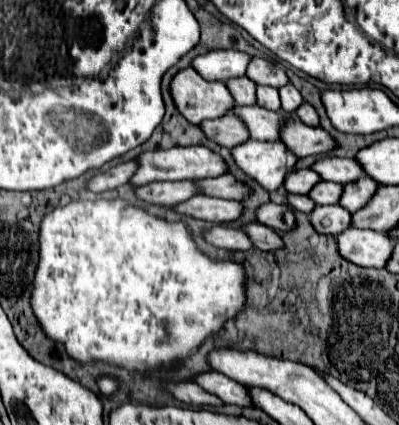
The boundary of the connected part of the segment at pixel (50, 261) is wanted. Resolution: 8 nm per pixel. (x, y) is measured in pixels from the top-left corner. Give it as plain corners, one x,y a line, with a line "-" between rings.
88,189
81,193
89,193
87,201
73,201
67,207
57,207
55,211
47,213
43,223
41,223
41,239
39,239
39,267
35,271
35,289
33,289
33,313
37,315
43,331
47,337
53,341
61,341
67,347
67,353
75,357
77,361
91,363
93,359
109,361
113,365
125,367
125,369
135,369
135,371
149,371
157,367
173,367
181,357
187,357
193,353
203,339
209,333
219,331
219,327
235,317
237,311
243,309
245,303
245,271
239,263
233,261
211,261
205,253
197,249
197,245
191,241
191,235
183,223
167,223
163,219
157,219
137,207
127,205
123,199
115,201
105,201
105,199
95,199
95,194

